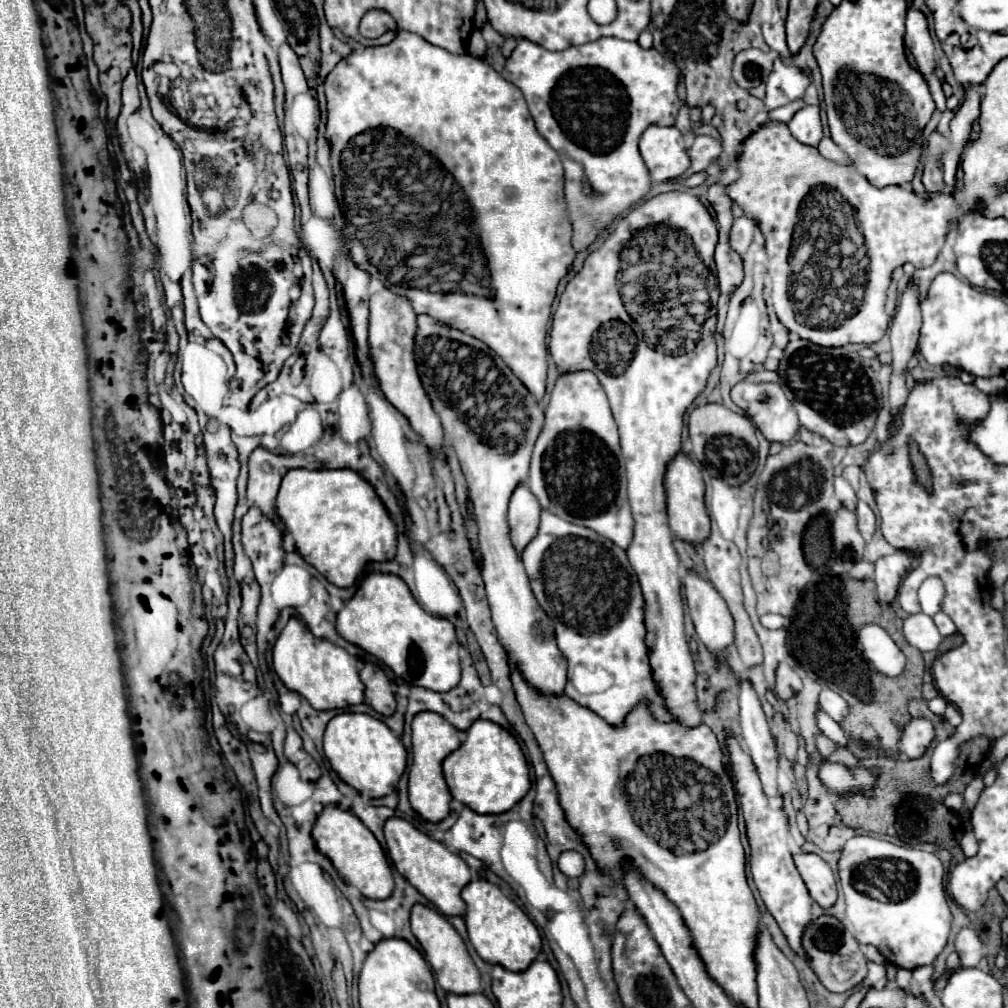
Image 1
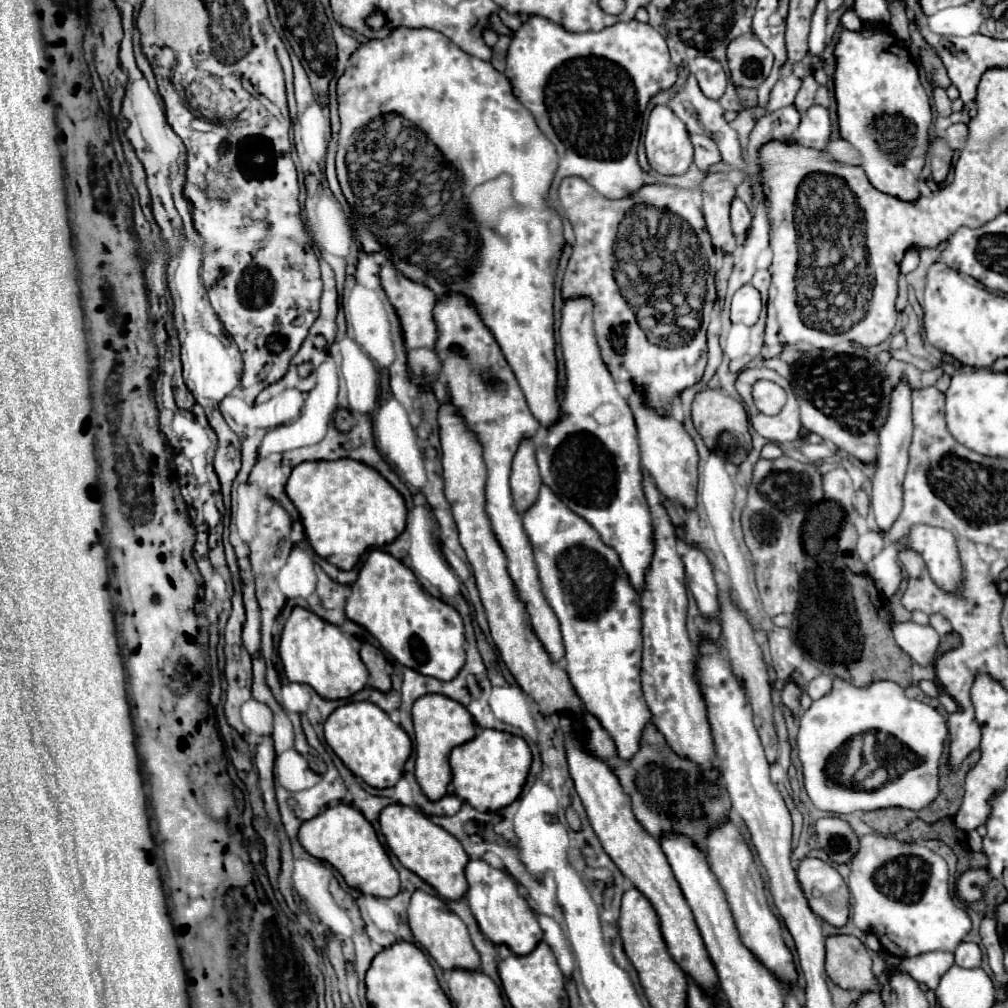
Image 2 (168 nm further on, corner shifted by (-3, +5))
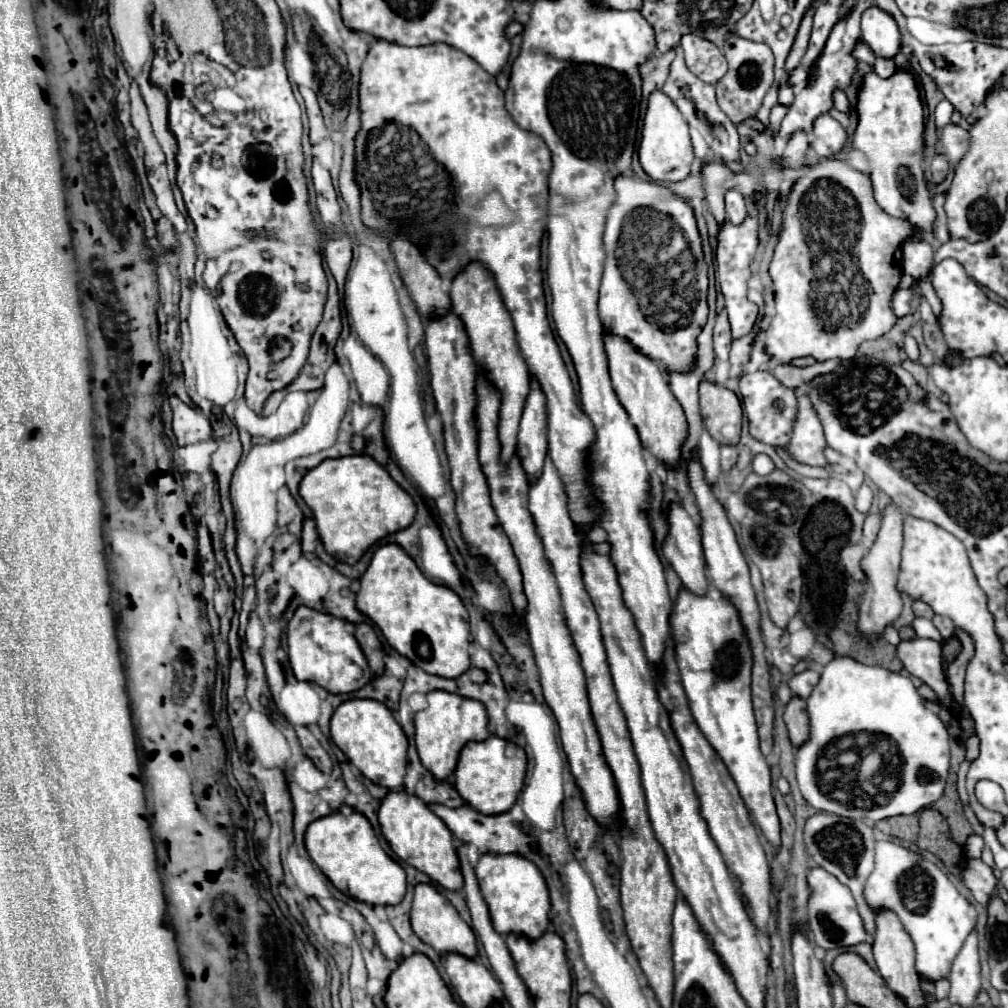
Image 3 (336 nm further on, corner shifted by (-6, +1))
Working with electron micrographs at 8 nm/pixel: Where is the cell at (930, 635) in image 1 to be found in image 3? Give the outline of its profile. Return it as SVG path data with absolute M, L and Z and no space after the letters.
M914 638L900 642L898 646L898 658L902 660L904 668L920 678L924 684L928 684L936 694L938 700L944 700L950 696L950 684L942 668L942 646L936 640L926 638Z

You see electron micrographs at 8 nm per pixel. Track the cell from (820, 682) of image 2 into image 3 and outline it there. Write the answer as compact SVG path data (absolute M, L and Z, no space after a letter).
M806 670L800 674L792 674L788 678L788 686L796 696L806 700L810 696L810 692L814 690L814 686L818 684L818 678L820 678L820 674L816 670Z

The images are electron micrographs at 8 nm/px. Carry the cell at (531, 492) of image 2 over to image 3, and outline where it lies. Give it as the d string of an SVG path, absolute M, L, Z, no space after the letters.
M530 378L530 392L524 402L520 432L518 432L518 456L532 480L542 472L544 458L548 454L546 438L546 396L536 378Z

